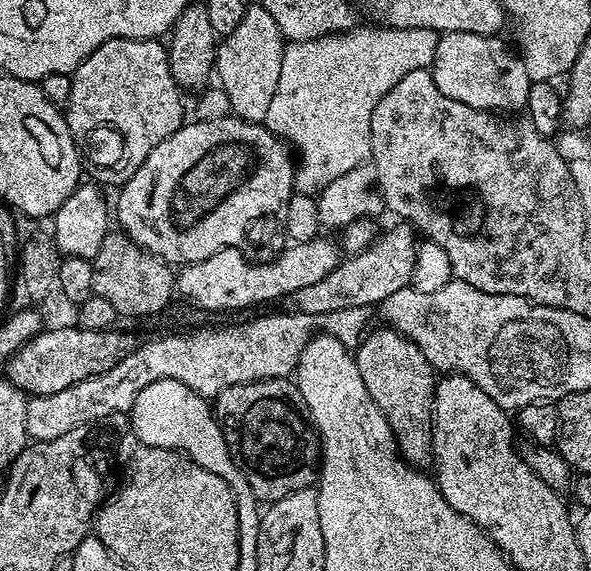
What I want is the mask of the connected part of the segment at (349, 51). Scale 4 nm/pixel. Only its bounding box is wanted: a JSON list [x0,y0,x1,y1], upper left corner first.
[263,28,438,196]

